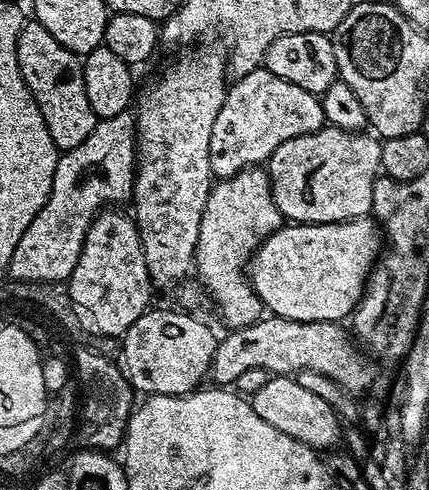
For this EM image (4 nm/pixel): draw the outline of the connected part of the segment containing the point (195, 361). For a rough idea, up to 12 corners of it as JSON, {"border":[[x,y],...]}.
{"border":[[145,311],[119,362],[136,393],[191,395],[218,335],[195,314]]}

